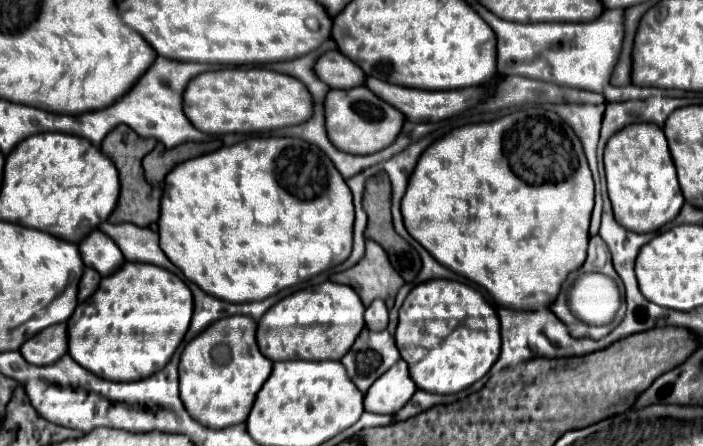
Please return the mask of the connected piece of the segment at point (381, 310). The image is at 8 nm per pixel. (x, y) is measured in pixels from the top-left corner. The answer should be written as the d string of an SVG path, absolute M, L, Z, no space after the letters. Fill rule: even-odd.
M374 300L366 308L364 320L366 320L366 328L370 328L374 332L386 330L386 326L388 326L388 308L386 308L386 304L382 300Z

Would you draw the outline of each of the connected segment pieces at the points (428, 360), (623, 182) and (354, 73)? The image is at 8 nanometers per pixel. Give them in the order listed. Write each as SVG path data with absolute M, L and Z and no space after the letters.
M436 278L414 286L404 300L404 306L400 308L400 322L394 338L402 360L406 360L408 364L414 384L420 390L432 394L458 394L466 390L468 386L484 378L500 356L500 320L496 308L470 286L454 280Z
M632 124L626 126L622 132L618 132L616 136L612 136L604 150L604 172L614 218L618 220L618 224L630 228L632 232L658 232L664 224L672 222L678 216L684 204L684 196L678 186L676 168L672 164L666 136L662 128L658 128L656 124Z
M326 52L316 64L316 74L330 88L356 88L366 84L362 68L352 64L352 60L342 52Z

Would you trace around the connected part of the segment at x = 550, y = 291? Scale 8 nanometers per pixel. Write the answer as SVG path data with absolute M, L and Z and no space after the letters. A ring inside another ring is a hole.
M544 108L520 110L494 122L466 124L448 132L420 156L402 198L404 226L414 240L440 264L486 288L498 306L518 310L550 308L568 274L584 264L592 208L594 180L582 144L568 124Z

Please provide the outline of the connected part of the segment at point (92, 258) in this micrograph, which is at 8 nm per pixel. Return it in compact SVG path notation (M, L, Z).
M102 230L90 232L90 236L86 236L78 244L78 248L84 264L88 268L98 270L102 276L114 274L124 264L122 252L118 252L118 246L114 244L114 240L110 240L110 236L106 236Z

